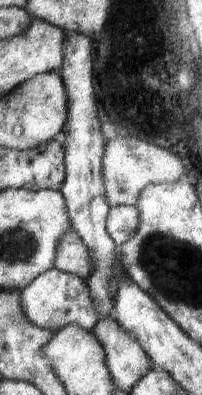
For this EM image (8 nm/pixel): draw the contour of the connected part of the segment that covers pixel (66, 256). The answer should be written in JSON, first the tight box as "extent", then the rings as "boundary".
{"extent":[56,229,92,281],"boundary":[[[75,229],[68,230],[56,252],[56,269],[76,274],[87,281],[92,276],[92,264],[92,252],[88,252],[88,246]]]}

